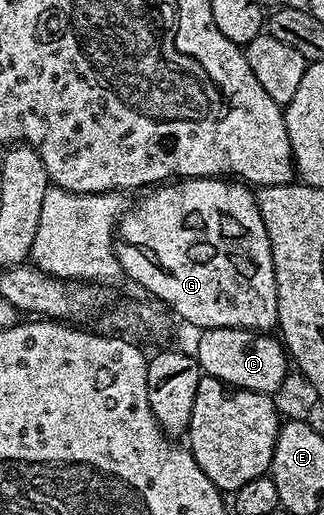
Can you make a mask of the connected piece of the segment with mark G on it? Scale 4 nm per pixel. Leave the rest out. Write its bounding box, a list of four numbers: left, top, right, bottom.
[114,176,278,331]

